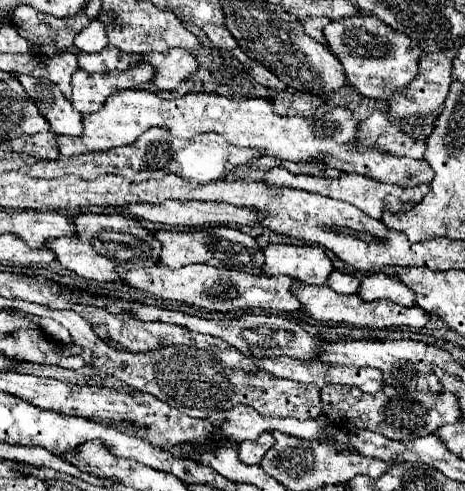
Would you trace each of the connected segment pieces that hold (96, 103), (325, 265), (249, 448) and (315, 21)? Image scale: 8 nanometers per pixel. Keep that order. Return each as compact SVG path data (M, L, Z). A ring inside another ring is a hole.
M147 63L133 65L127 71L107 71L93 75L77 69L73 75L73 93L71 103L79 113L95 113L105 105L105 99L115 91L135 89L141 83L149 83L153 77L153 67Z
M267 245L263 253L265 253L263 273L267 277L287 275L307 285L325 285L325 279L333 271L333 263L321 247Z
M271 431L261 433L255 441L243 441L241 443L241 461L247 465L261 463L263 455L275 445L275 437Z
M307 17L301 23L303 23L305 35L309 35L311 39L315 39L319 43L325 43L325 39L323 39L323 27L329 23L329 19L325 19L325 17Z

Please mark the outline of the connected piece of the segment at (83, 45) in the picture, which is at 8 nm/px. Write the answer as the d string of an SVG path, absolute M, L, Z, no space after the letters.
M98 19L91 21L74 39L74 46L85 53L103 51L107 45L106 27Z

